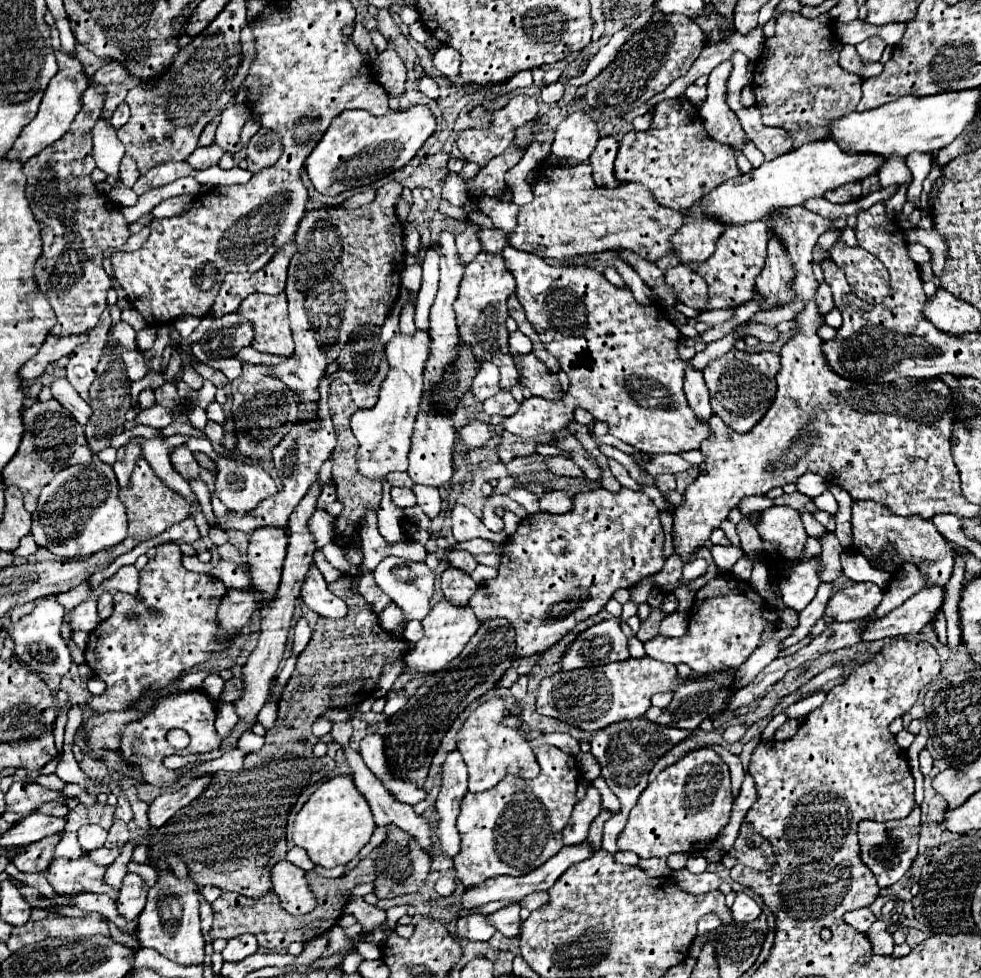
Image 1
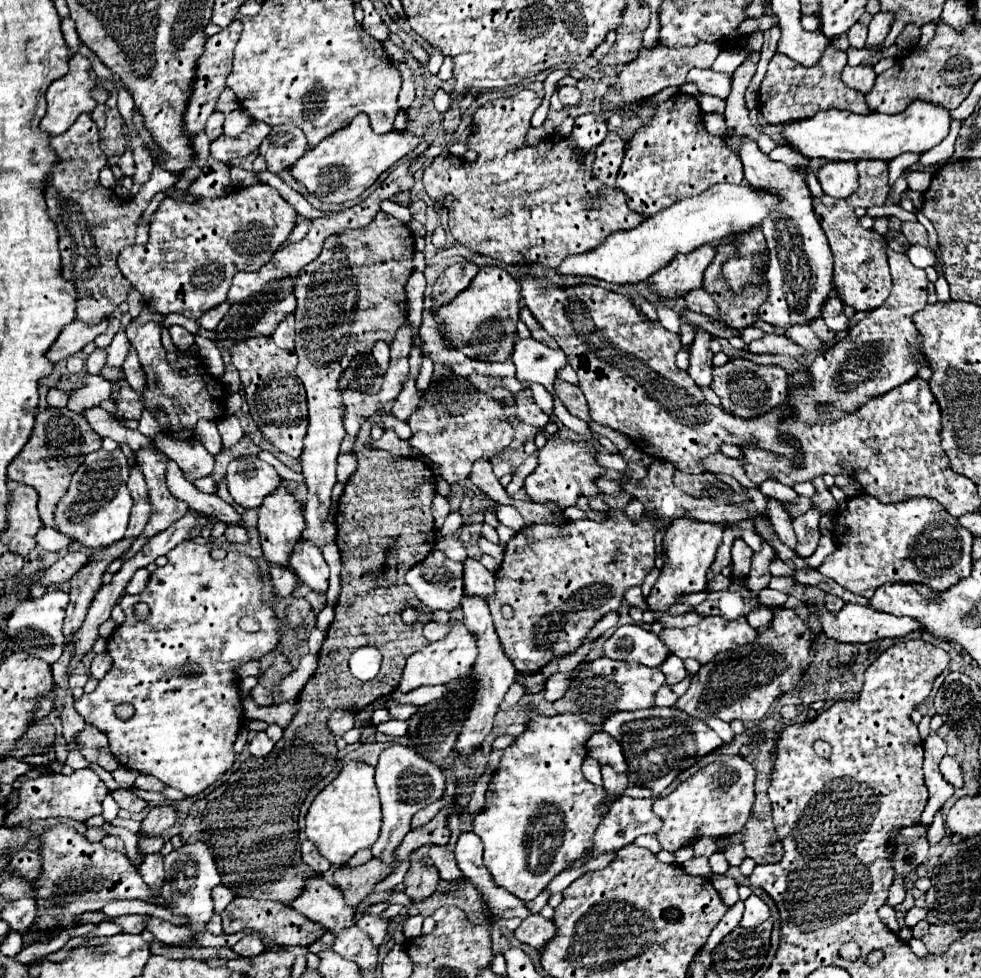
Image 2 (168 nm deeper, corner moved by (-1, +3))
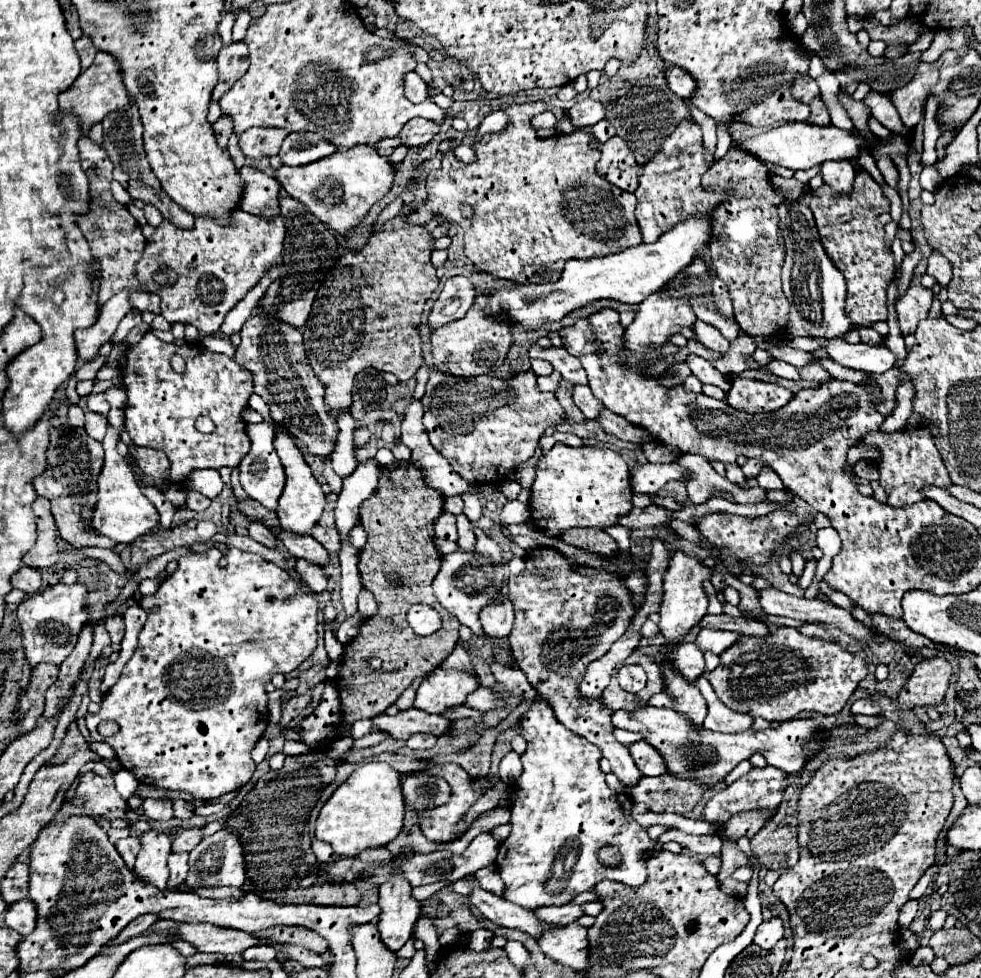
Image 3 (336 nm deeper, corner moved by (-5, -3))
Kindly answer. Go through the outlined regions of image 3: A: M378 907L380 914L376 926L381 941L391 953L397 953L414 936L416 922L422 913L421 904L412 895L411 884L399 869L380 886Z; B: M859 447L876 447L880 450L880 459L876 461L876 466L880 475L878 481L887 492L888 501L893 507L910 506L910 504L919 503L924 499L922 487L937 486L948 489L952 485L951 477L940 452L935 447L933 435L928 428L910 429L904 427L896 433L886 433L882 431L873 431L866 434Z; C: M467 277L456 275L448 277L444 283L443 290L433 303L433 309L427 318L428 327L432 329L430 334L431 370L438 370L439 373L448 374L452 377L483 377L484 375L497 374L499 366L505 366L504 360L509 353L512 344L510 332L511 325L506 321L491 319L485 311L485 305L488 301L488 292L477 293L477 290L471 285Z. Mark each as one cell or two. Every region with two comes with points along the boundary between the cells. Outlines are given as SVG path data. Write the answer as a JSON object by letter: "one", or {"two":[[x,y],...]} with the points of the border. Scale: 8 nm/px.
{"A":"one","B":"one","C":{"two":[[478,294],[462,317],[432,330]]}}

